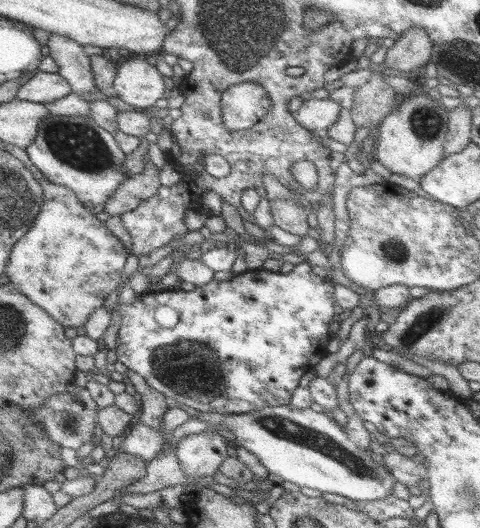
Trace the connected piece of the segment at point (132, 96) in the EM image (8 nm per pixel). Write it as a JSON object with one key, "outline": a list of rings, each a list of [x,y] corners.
{"outline":[[[130,56],[116,66],[116,97],[132,107],[151,108],[166,91],[162,76],[156,66],[146,61],[145,56]]]}

